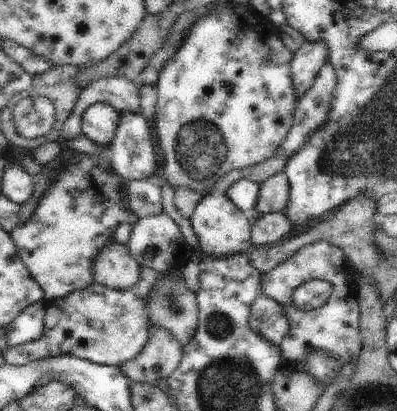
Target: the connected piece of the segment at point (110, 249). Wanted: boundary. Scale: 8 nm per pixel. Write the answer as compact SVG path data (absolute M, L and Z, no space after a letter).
M108 244L99 252L93 264L94 282L107 288L125 290L139 282L141 267L129 254L127 245Z

